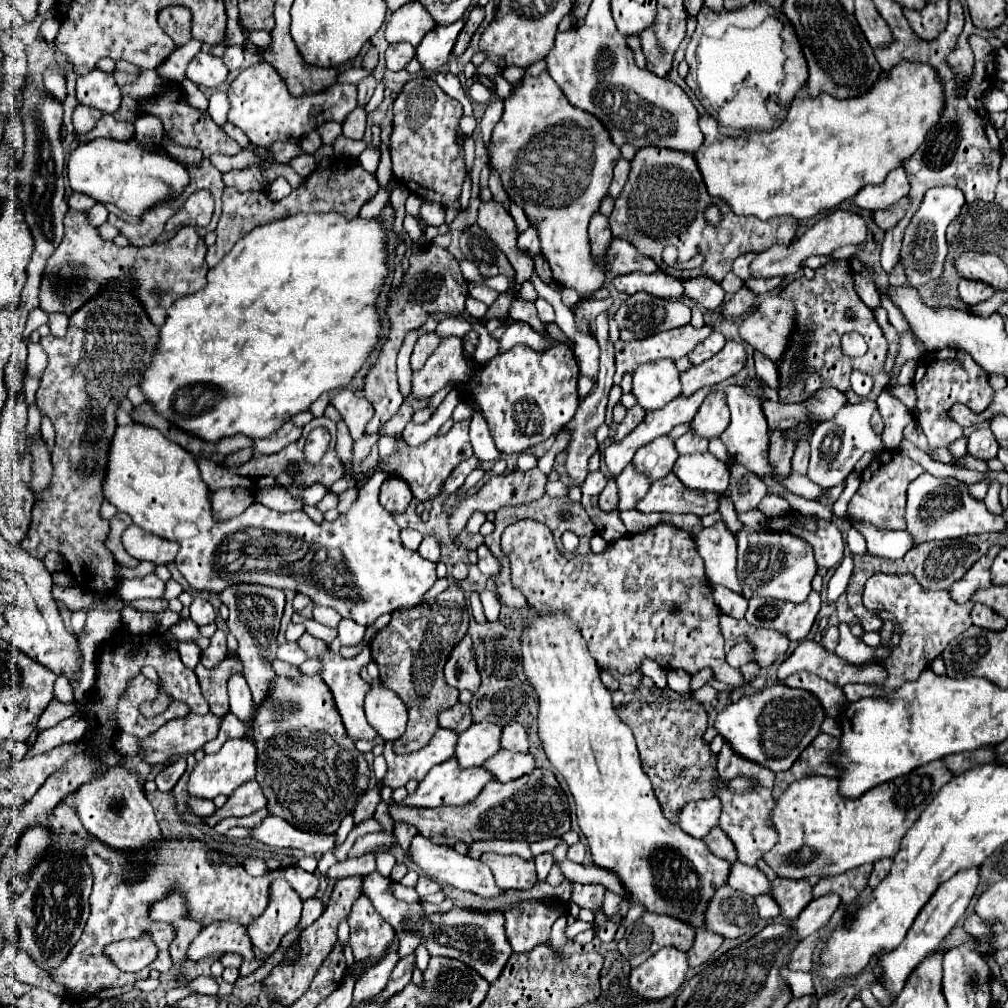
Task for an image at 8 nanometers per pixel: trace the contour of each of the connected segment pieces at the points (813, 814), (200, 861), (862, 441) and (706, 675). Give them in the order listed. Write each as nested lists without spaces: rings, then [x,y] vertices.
[[[943,759],[913,769],[905,777],[897,777],[873,787],[857,799],[843,797],[839,777],[811,775],[789,785],[773,809],[773,825],[779,831],[777,845],[763,855],[767,865],[787,879],[841,875],[865,863],[895,857],[907,829],[915,825],[919,813],[935,799],[935,793],[951,781],[953,773]]]
[[[163,839],[163,845],[155,849],[155,853],[119,853],[119,849],[111,849],[99,841],[87,845],[85,849],[87,865],[93,873],[93,893],[91,893],[91,913],[89,921],[83,929],[81,939],[73,945],[71,953],[61,961],[59,969],[51,969],[51,979],[65,987],[67,1001],[79,1003],[89,999],[101,989],[123,987],[137,979],[137,973],[121,971],[107,955],[105,947],[123,941],[135,939],[149,931],[153,941],[157,943],[159,955],[151,963],[151,969],[159,973],[171,971],[171,955],[169,945],[175,941],[175,927],[167,923],[155,923],[149,919],[149,909],[159,897],[167,897],[171,889],[179,889],[183,897],[187,897],[187,917],[197,921],[199,925],[211,925],[213,921],[231,919],[239,925],[251,925],[257,917],[263,915],[267,907],[267,889],[275,877],[287,877],[293,889],[303,897],[311,899],[319,891],[319,875],[307,873],[301,867],[281,867],[277,871],[267,871],[263,877],[251,877],[241,865],[227,865],[219,859],[219,853],[209,849],[205,843],[195,839]]]
[[[861,401],[857,405],[847,405],[843,407],[835,419],[823,421],[811,435],[811,463],[807,477],[817,483],[819,487],[833,487],[841,485],[845,477],[853,471],[855,463],[865,455],[865,453],[881,453],[885,451],[885,443],[881,435],[877,435],[871,429],[870,420],[873,412],[877,408],[875,401]]]
[[[705,667],[705,669],[701,669],[699,673],[695,673],[693,679],[691,679],[691,691],[703,687],[711,677],[713,677],[713,669],[711,669],[711,667]]]

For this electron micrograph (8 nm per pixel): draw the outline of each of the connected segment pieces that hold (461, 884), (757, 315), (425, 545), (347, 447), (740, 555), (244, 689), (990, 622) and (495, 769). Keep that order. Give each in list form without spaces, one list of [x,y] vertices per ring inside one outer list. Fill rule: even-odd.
[[[415,835],[411,839],[407,859],[415,867],[419,867],[427,877],[431,877],[433,881],[437,881],[441,885],[453,885],[457,889],[477,893],[481,897],[495,897],[501,893],[501,889],[495,885],[491,869],[483,861],[471,859],[467,855],[459,855],[453,847],[447,847],[447,845],[431,845],[431,841],[427,841],[427,837],[423,837],[423,835]]]
[[[767,295],[763,301],[757,305],[757,309],[743,319],[739,333],[743,341],[753,345],[757,351],[767,355],[773,361],[781,361],[783,353],[787,353],[787,345],[791,343],[791,333],[795,333],[795,305],[793,301],[783,299],[781,295]]]
[[[425,537],[423,543],[419,545],[419,555],[429,559],[429,561],[439,561],[439,545],[437,545],[437,539],[435,537]]]
[[[339,421],[337,423],[337,457],[341,459],[341,463],[351,461],[351,449],[353,449],[353,439],[349,435],[349,429],[343,421]]]
[[[747,527],[737,533],[737,577],[743,585],[743,597],[773,597],[801,603],[811,593],[811,579],[817,573],[817,561],[811,553],[811,545],[805,539],[791,533],[771,533],[771,531],[753,531],[747,533]]]
[[[235,673],[229,677],[229,699],[231,699],[231,713],[237,715],[241,721],[249,721],[251,719],[251,689],[243,673]]]
[[[975,603],[973,611],[971,611],[971,619],[973,619],[973,625],[993,629],[993,631],[1001,631],[1007,625],[1005,617],[999,617],[999,613],[991,613],[991,609],[987,609],[987,605],[979,605],[979,603]]]
[[[501,749],[489,761],[485,761],[485,767],[491,773],[495,773],[497,781],[507,783],[521,775],[531,773],[537,765],[535,765],[535,757],[529,751],[527,753],[511,753],[507,749]]]

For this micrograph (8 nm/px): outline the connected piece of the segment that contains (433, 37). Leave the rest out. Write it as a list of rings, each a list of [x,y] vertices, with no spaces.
[[[461,19],[461,21],[455,21],[445,27],[435,27],[433,31],[429,31],[423,37],[423,41],[419,43],[417,53],[415,53],[415,59],[421,63],[423,69],[439,69],[447,61],[463,25],[465,25],[465,21]]]

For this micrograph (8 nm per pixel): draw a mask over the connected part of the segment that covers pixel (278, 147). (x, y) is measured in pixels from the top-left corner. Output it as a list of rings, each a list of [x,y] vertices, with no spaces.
[[[277,141],[277,143],[269,145],[269,149],[273,151],[277,163],[289,163],[289,159],[301,155],[301,147],[297,143],[279,143]]]

